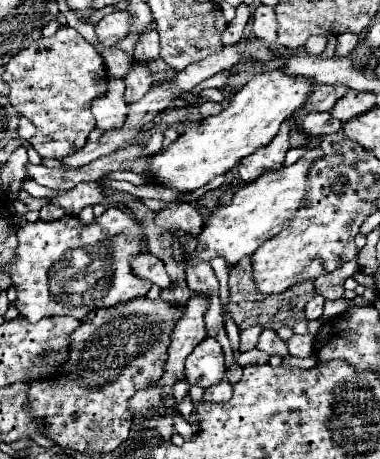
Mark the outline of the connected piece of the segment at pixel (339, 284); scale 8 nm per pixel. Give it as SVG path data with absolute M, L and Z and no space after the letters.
M356 257L354 260L344 264L342 268L338 268L336 272L330 272L326 276L320 276L318 280L314 280L316 292L320 296L324 296L326 300L334 300L340 298L340 294L344 294L344 280L348 276L352 276L358 270Z

